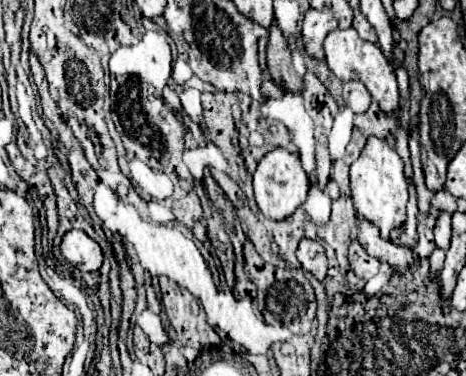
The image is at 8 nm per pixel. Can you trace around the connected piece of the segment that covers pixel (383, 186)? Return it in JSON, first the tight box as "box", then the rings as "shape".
{"box":[351,137,409,241],"shape":[[[369,137],[365,149],[351,165],[351,197],[357,209],[357,215],[375,223],[381,229],[381,237],[395,241],[403,233],[405,223],[405,205],[409,199],[407,183],[403,175],[403,161],[387,141]]]}

